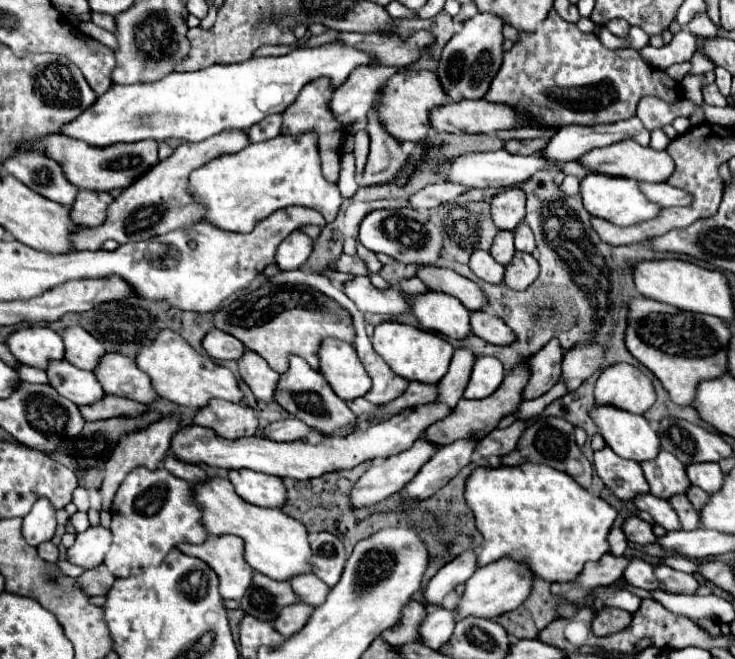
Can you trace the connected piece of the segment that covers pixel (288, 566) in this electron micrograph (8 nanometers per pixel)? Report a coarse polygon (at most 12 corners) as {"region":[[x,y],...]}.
{"region":[[230,480],[196,484],[210,534],[244,540],[260,574],[312,572],[306,526],[244,502]]}

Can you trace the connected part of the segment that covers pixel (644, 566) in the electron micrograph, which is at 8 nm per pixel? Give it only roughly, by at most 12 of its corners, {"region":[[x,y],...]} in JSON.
{"region":[[628,556],[622,578],[644,590],[664,590],[642,558]]}

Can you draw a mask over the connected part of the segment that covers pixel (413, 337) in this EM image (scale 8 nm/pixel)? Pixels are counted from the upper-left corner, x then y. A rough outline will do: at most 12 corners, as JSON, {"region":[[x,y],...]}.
{"region":[[386,320],[374,350],[402,378],[436,384],[452,344],[434,332]]}

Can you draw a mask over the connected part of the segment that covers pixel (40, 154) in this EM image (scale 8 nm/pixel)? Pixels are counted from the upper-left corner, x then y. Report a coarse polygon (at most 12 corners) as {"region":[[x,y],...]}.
{"region":[[42,148],[4,168],[40,196],[72,206],[80,190]]}

